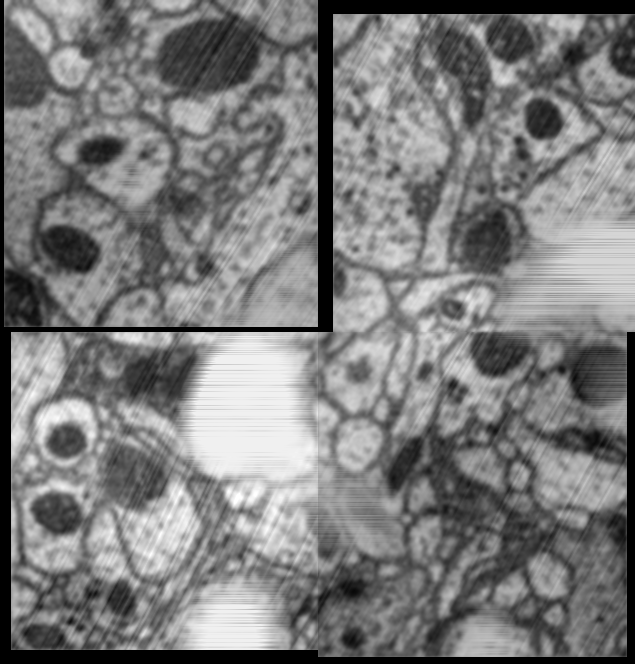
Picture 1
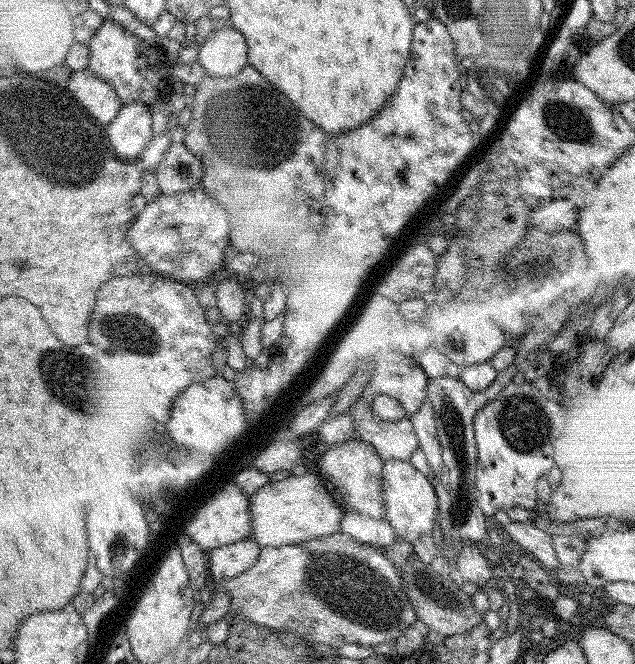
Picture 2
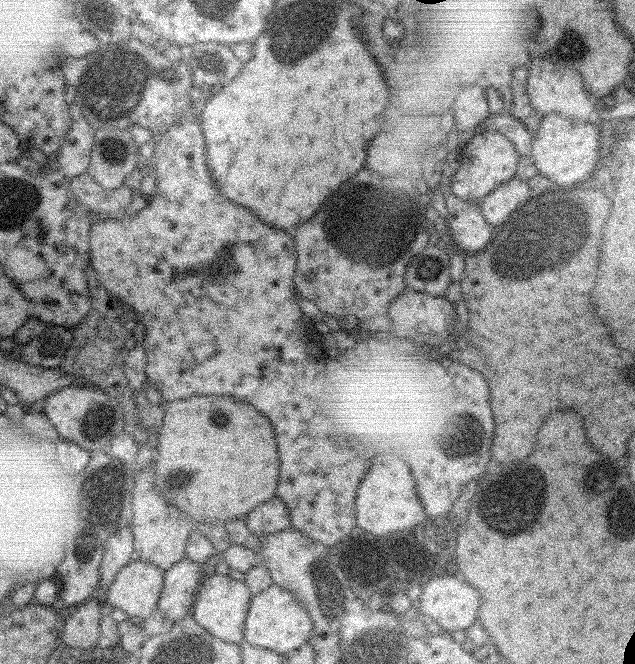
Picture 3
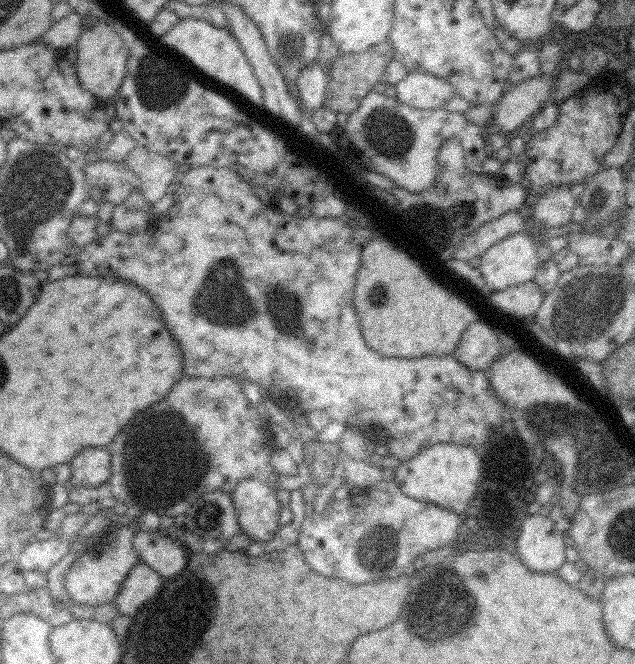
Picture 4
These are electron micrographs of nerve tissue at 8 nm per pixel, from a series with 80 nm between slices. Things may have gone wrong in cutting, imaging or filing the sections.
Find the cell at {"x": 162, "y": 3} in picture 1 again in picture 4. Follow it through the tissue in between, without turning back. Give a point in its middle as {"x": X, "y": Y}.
{"x": 93, "y": 467}

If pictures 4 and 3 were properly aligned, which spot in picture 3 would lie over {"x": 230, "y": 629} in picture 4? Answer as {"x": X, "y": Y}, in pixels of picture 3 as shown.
{"x": 536, "y": 298}

